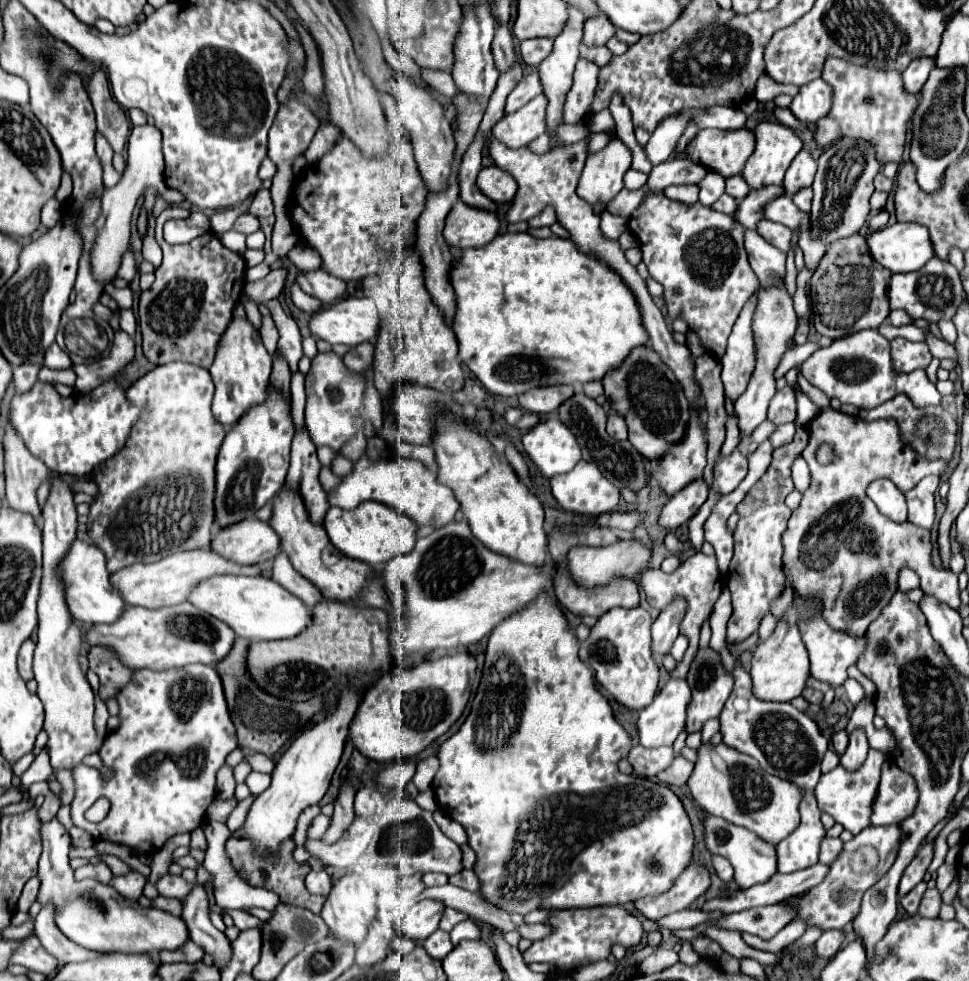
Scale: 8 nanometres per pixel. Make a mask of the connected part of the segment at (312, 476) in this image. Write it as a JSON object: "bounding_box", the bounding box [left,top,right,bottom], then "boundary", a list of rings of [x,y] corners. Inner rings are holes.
{"bounding_box":[288,427,328,523],"boundary":[[[302,427],[292,439],[292,453],[290,453],[290,469],[288,469],[288,485],[298,491],[306,503],[310,519],[314,523],[322,523],[328,511],[328,495],[318,481],[320,461],[316,457],[316,445],[308,437],[308,431]]]}

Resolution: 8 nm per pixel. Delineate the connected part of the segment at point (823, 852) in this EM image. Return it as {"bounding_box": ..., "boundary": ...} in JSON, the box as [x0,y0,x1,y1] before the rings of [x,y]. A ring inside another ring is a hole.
{"bounding_box":[820,837,842,865],"boundary":[[[826,837],[822,841],[822,847],[820,847],[820,863],[826,863],[830,865],[832,861],[836,861],[836,857],[840,855],[840,849],[842,849],[842,841],[840,839],[830,839]]]}

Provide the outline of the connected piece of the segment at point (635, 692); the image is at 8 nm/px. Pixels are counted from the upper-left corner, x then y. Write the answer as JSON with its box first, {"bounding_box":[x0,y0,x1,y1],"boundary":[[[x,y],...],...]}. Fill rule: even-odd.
{"bounding_box":[580,609,658,709],"boundary":[[[610,609],[592,627],[590,637],[580,643],[580,659],[594,669],[596,681],[626,709],[648,707],[658,693],[658,665],[652,659],[652,617],[646,609]]]}

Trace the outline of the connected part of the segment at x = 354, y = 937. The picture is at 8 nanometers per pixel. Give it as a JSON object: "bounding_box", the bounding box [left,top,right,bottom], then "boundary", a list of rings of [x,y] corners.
{"bounding_box":[322,873,376,945],"boundary":[[[346,873],[338,881],[334,881],[332,893],[328,893],[328,899],[322,907],[322,919],[328,923],[332,935],[340,937],[342,941],[360,945],[374,917],[376,917],[376,889],[374,887],[370,887],[358,873]]]}

